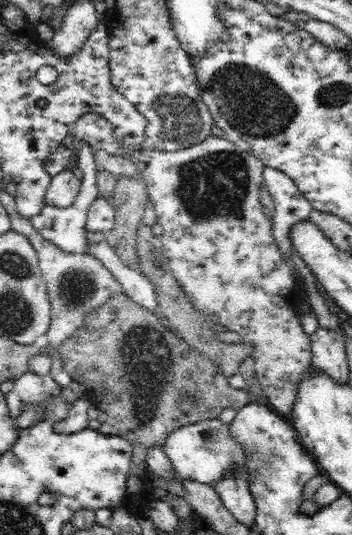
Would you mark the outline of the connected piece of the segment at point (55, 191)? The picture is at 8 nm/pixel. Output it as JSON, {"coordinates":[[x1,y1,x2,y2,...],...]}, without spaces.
{"coordinates":[[64,169,52,176,47,187,44,204,57,209,65,209,71,206,79,194,81,183,82,181,75,177,72,170]]}

